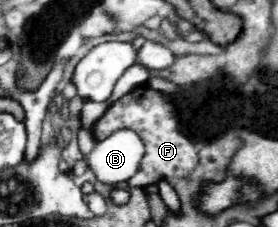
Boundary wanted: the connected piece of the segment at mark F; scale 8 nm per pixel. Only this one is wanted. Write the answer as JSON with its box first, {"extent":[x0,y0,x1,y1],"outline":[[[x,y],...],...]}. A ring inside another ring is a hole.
{"extent":[92,86,198,188],"outline":[[[144,86],[132,90],[130,94],[122,96],[118,102],[114,102],[106,110],[106,114],[94,124],[92,132],[98,140],[104,140],[106,136],[110,136],[110,132],[116,132],[120,128],[134,130],[146,146],[146,154],[140,162],[138,172],[128,180],[130,186],[144,188],[144,186],[156,184],[160,180],[170,182],[174,178],[186,178],[198,166],[198,152],[196,152],[194,144],[184,134],[180,134],[180,126],[178,126],[178,118],[174,114],[174,106],[160,92],[148,90]]]}

